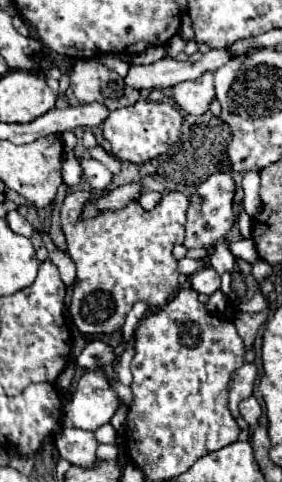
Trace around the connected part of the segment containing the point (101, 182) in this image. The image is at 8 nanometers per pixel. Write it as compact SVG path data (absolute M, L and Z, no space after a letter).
M92 158L80 160L80 164L82 164L82 170L84 170L84 176L86 176L88 184L90 184L96 192L104 192L104 190L110 188L110 184L112 184L112 174L110 174L110 170L108 170L104 164L100 164L100 162L92 160Z

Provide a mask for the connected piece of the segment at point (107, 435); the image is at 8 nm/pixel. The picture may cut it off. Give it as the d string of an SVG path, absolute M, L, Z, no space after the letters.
M104 424L104 426L100 426L94 434L96 434L96 438L98 438L100 442L106 442L106 444L112 444L114 438L116 438L116 430L114 430L112 424Z

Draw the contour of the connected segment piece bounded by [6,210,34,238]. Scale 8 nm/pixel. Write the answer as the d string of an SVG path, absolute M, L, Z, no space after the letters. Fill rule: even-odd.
M10 210L10 212L6 214L6 222L8 222L8 226L10 226L16 234L22 234L22 236L26 236L26 238L30 238L30 234L34 232L34 228L30 226L30 222L28 222L26 218L22 218L16 210Z

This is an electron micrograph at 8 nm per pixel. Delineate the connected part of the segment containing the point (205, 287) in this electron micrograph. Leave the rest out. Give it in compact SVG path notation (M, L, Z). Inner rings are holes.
M200 268L196 274L190 276L192 290L198 294L212 296L216 290L220 290L220 276L212 268Z

